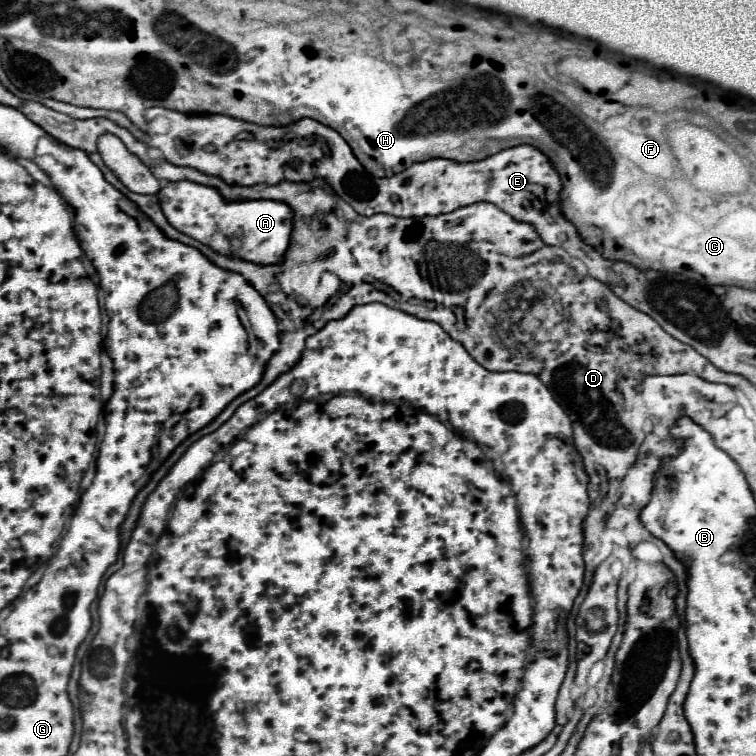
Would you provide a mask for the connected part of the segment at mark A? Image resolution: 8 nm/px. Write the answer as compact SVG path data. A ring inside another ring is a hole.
M167 182L159 190L159 202L169 224L207 244L219 254L237 256L257 264L275 264L283 260L283 254L289 246L291 234L291 208L283 202L273 200L251 200L251 202L223 202L219 192L209 186L195 182Z

